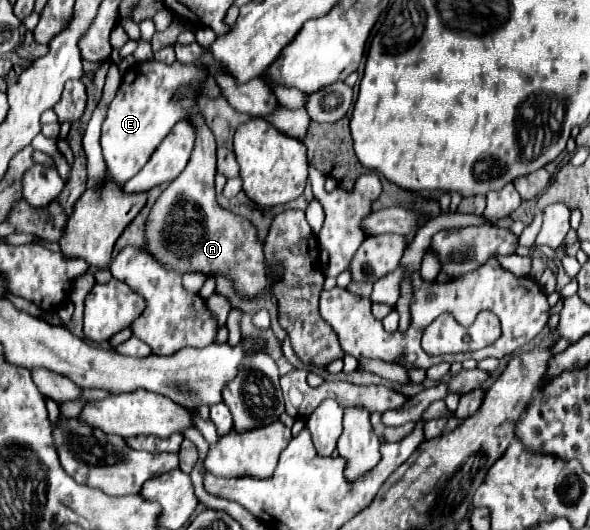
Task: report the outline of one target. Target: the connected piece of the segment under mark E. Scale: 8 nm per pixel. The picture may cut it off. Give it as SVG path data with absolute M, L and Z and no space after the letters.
M137 63L127 69L123 83L107 109L107 117L101 125L100 145L107 171L113 181L127 183L133 175L141 171L145 161L149 161L151 153L159 147L163 137L173 129L173 125L189 115L189 111L175 99L177 93L185 87L191 87L199 93L201 83L207 79L207 73L197 65L181 65L181 63Z

